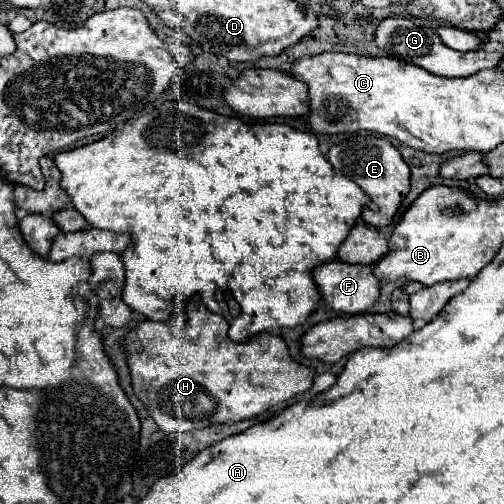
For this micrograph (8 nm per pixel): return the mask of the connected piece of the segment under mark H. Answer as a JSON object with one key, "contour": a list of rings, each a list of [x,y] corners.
{"contour":[[[190,298],[186,304],[188,322],[140,322],[126,334],[126,348],[130,352],[128,366],[136,396],[144,402],[150,416],[162,432],[190,432],[192,428],[206,428],[212,424],[234,424],[266,412],[270,406],[286,402],[302,394],[314,384],[314,368],[290,360],[286,342],[270,332],[262,332],[248,342],[232,342],[228,338],[228,322],[224,316],[210,312],[200,298]]]}

